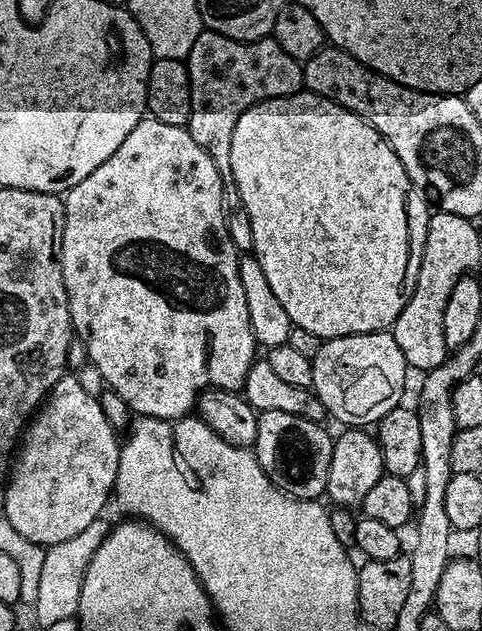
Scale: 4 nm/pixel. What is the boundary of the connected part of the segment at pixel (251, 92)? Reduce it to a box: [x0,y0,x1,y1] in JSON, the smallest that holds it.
[186,30,304,254]

